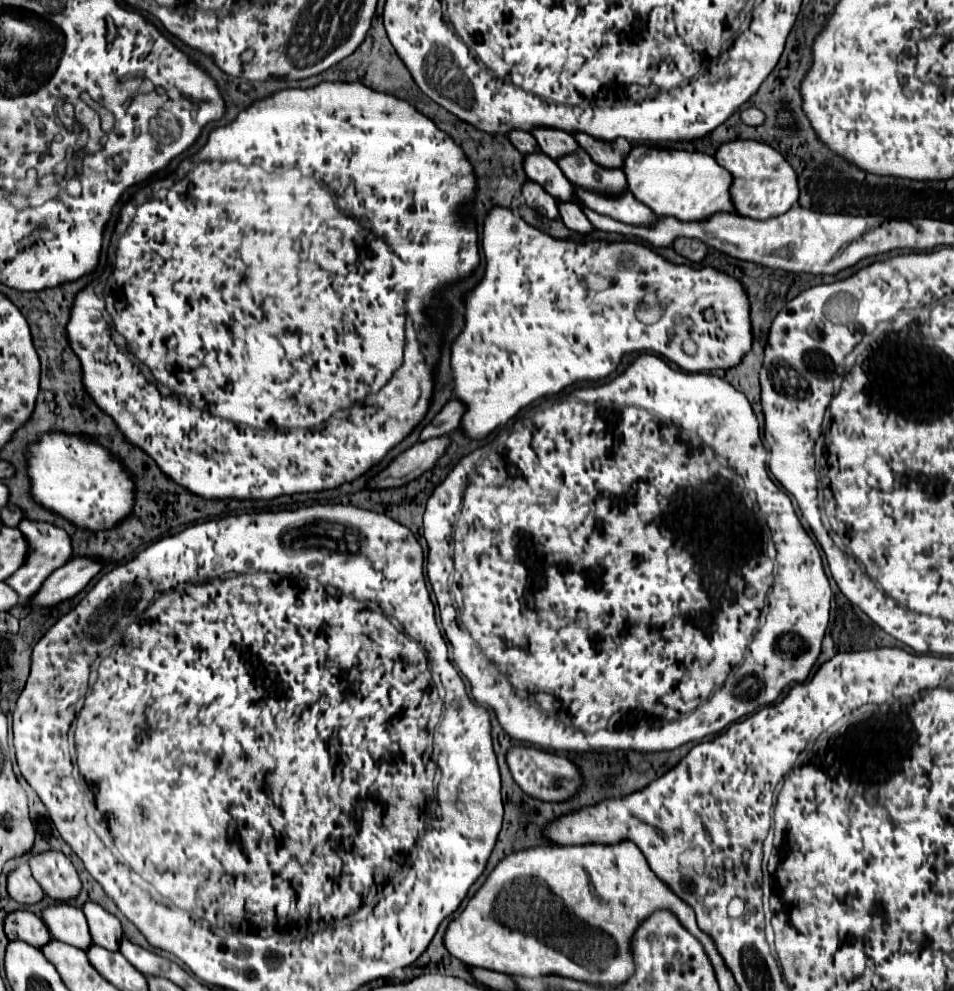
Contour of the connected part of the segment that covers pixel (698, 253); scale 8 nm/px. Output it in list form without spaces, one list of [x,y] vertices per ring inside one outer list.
[[[680,238],[674,242],[674,250],[684,256],[686,260],[694,262],[694,264],[702,264],[708,256],[708,248],[700,242],[700,240],[694,240],[694,238]]]

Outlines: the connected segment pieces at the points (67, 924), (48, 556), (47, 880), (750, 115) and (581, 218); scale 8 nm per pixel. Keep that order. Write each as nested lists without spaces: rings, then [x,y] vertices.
[[[56,904],[42,912],[42,920],[46,922],[54,940],[66,942],[80,950],[88,950],[92,944],[86,916],[82,910],[72,904]]]
[[[22,520],[20,526],[22,534],[26,536],[28,544],[30,544],[30,554],[28,554],[28,560],[22,564],[22,568],[18,568],[18,572],[14,572],[6,584],[10,584],[18,594],[20,594],[20,600],[28,600],[32,598],[44,584],[44,580],[54,572],[58,570],[62,564],[66,564],[70,558],[72,558],[72,538],[68,536],[66,530],[54,526],[54,524],[48,524],[48,522],[34,522],[34,520]]]
[[[44,852],[30,858],[30,868],[42,890],[60,902],[76,898],[82,890],[82,882],[74,864],[62,852]]]
[[[752,108],[742,112],[742,122],[746,122],[748,126],[760,126],[764,120],[766,120],[764,112],[758,112],[758,110],[752,110]]]
[[[558,202],[558,208],[560,208],[560,216],[562,216],[562,222],[566,224],[566,228],[570,228],[582,236],[594,232],[594,226],[590,224],[590,220],[584,216],[584,212],[576,204]]]

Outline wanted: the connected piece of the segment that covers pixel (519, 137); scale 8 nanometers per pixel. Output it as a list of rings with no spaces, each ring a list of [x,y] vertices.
[[[518,130],[518,132],[510,132],[508,138],[510,138],[510,142],[518,148],[518,152],[522,152],[524,156],[534,154],[534,152],[540,150],[540,148],[538,148],[538,142],[536,142],[534,136],[528,134],[528,132],[522,132],[522,130]]]

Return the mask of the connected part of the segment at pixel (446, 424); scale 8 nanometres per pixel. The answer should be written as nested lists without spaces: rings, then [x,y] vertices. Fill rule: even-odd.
[[[452,398],[452,400],[434,416],[434,420],[422,430],[420,440],[428,440],[428,438],[436,438],[436,436],[450,434],[452,430],[456,430],[456,428],[460,426],[462,412],[466,412],[466,406],[464,406],[458,398]]]

